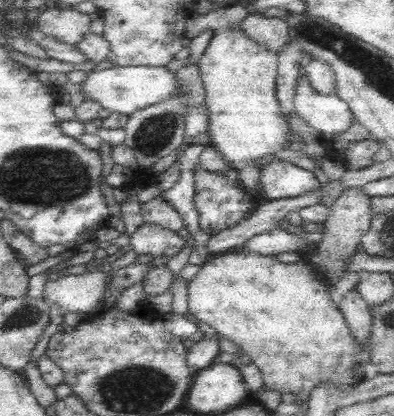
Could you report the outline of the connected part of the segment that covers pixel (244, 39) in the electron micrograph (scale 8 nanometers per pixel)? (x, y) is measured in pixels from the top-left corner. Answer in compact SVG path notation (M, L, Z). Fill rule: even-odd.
M234 26L217 29L213 34L206 51L197 63L203 81L205 102L210 110L209 129L206 134L210 136L210 145L222 157L222 160L230 168L236 170L234 173L236 181L248 195L251 195L252 199L255 199L256 206L270 203L271 200L267 198L266 190L261 182L262 171L270 163L266 164L268 161L265 160L265 164L261 165L259 160L270 155L276 159L276 153L291 149L293 134L292 126L280 107L276 93L277 53L250 40L242 30Z

